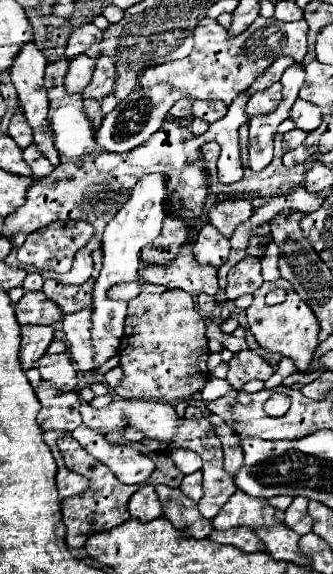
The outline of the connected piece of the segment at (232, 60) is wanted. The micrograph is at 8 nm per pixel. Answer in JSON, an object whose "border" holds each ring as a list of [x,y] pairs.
{"border":[[[259,16],[243,34],[233,36],[217,20],[203,18],[195,26],[195,48],[193,52],[175,62],[165,62],[161,66],[147,68],[139,84],[141,88],[151,88],[159,82],[167,82],[181,92],[179,102],[169,110],[173,118],[193,120],[191,102],[193,100],[221,100],[231,104],[259,74],[263,74],[277,58],[289,56],[301,62],[307,52],[307,22],[281,22],[277,18]]]}

